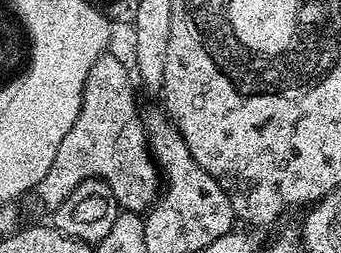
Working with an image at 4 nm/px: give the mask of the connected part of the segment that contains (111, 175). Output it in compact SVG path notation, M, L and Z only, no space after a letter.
M111 54L100 55L93 69L89 69L77 121L73 121L73 129L65 133L57 157L53 157L53 165L49 165L49 173L35 186L34 198L39 198L48 212L54 213L65 197L86 179L105 181L124 212L146 213L161 194L161 171L151 154L147 125L141 111L139 115L139 103L135 100L136 80L128 64L126 67Z

